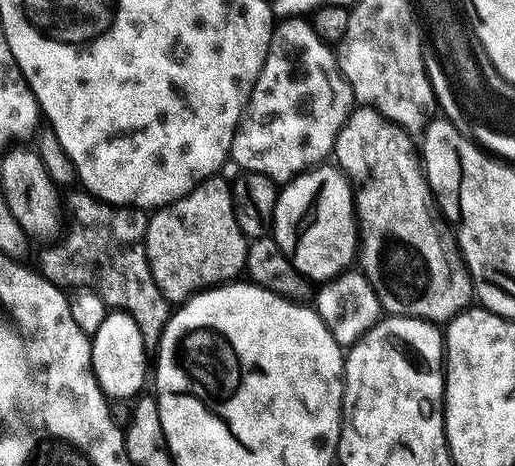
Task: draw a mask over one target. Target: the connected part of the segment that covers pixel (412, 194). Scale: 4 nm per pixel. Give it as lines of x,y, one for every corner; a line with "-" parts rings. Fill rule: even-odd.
368,107
354,108
353,112
343,123
343,127
337,136
337,142
333,145
332,156
342,173
349,179
349,184
353,186
355,194
355,204
357,207
357,223
359,226
359,269
365,274
365,278
371,283
375,295
379,295
379,303
386,314
395,317
418,317
424,321
434,323
448,323
454,315
462,313
464,309
470,308
474,300
473,281
469,277
469,272
465,262
461,260
458,250
452,244
445,242
445,233
441,230
443,226
442,218
439,216
439,210
436,201
433,199
433,193
429,190
429,180
425,178
425,170
421,163
418,146
415,144
408,132
397,126
393,121
389,121
377,109

